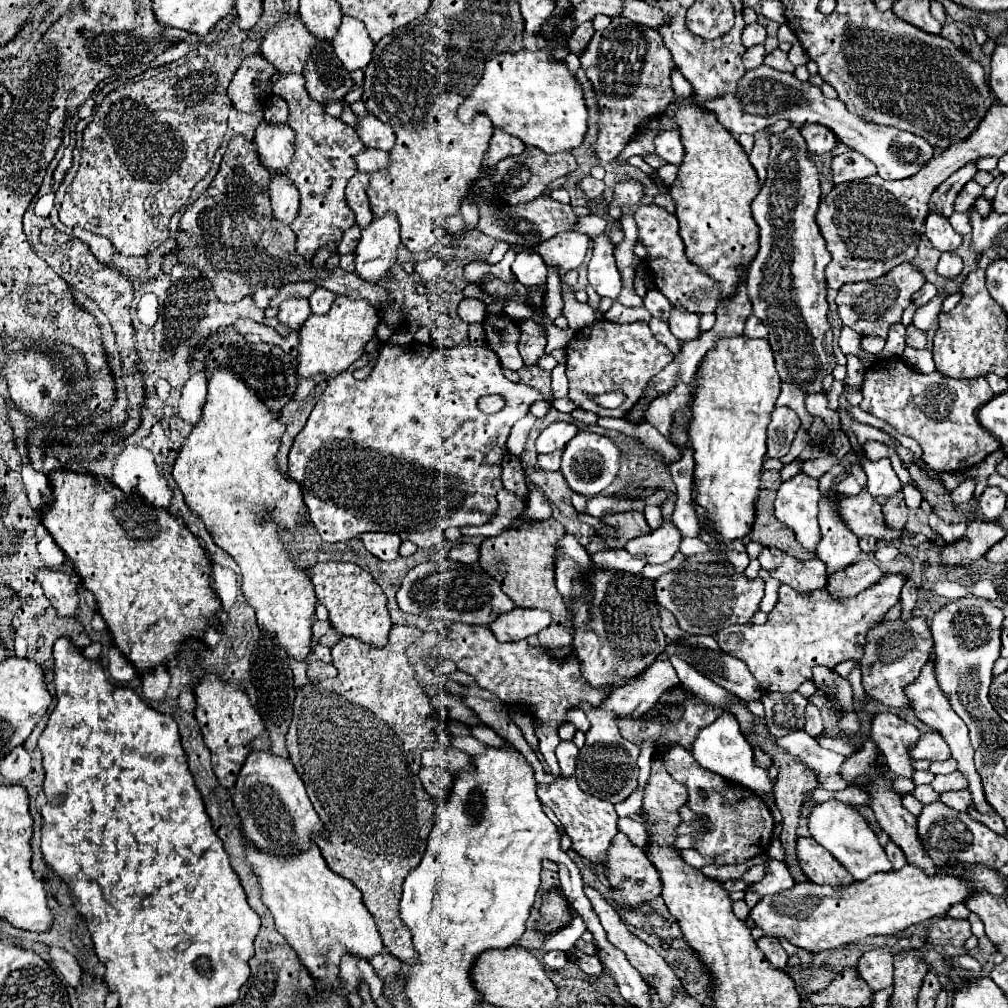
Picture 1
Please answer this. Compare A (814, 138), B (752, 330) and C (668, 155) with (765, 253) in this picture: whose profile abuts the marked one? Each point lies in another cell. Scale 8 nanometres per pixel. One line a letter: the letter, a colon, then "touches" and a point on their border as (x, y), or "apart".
A: touches (804, 141)
B: touches (762, 322)
C: apart

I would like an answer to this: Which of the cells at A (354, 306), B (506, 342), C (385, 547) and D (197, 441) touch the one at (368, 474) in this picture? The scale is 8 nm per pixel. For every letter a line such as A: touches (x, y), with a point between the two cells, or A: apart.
A: touches (346, 368)
B: touches (497, 355)
C: touches (381, 531)
D: touches (301, 494)

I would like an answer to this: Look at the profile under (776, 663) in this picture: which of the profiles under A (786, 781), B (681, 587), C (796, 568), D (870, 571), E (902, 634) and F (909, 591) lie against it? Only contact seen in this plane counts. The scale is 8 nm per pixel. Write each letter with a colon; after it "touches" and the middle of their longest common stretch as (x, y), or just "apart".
A: apart
B: touches (732, 624)
C: touches (800, 592)
D: touches (854, 594)
E: touches (866, 638)
F: touches (901, 588)

